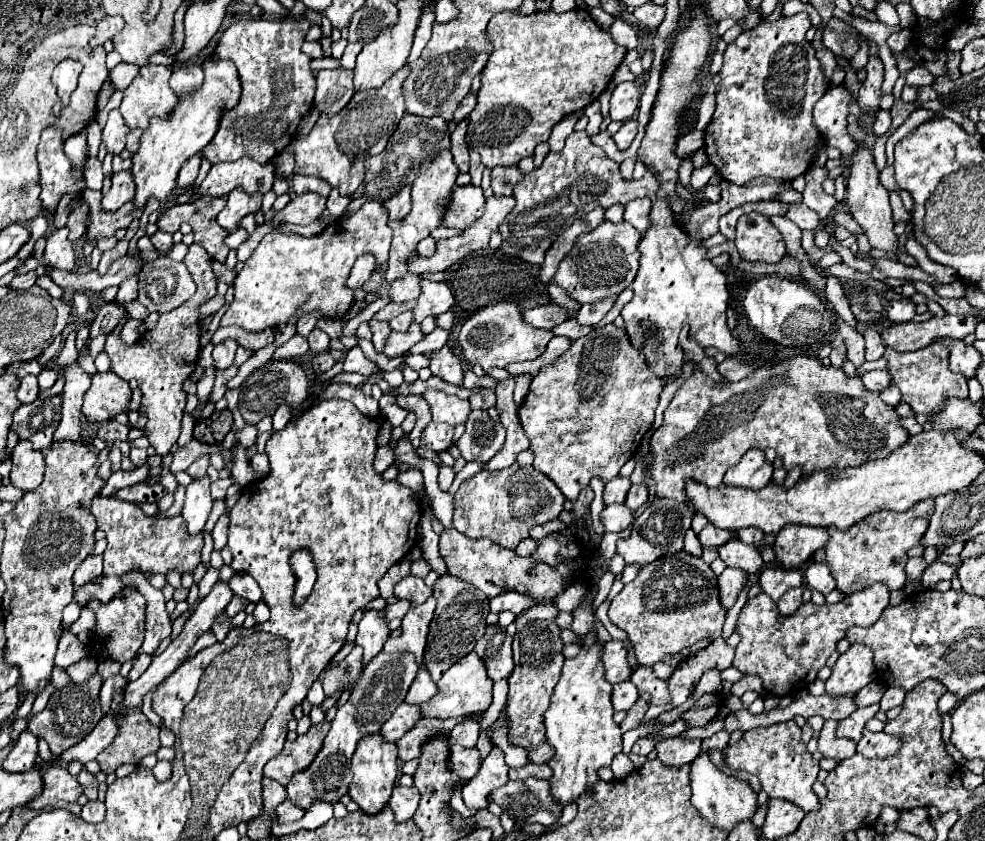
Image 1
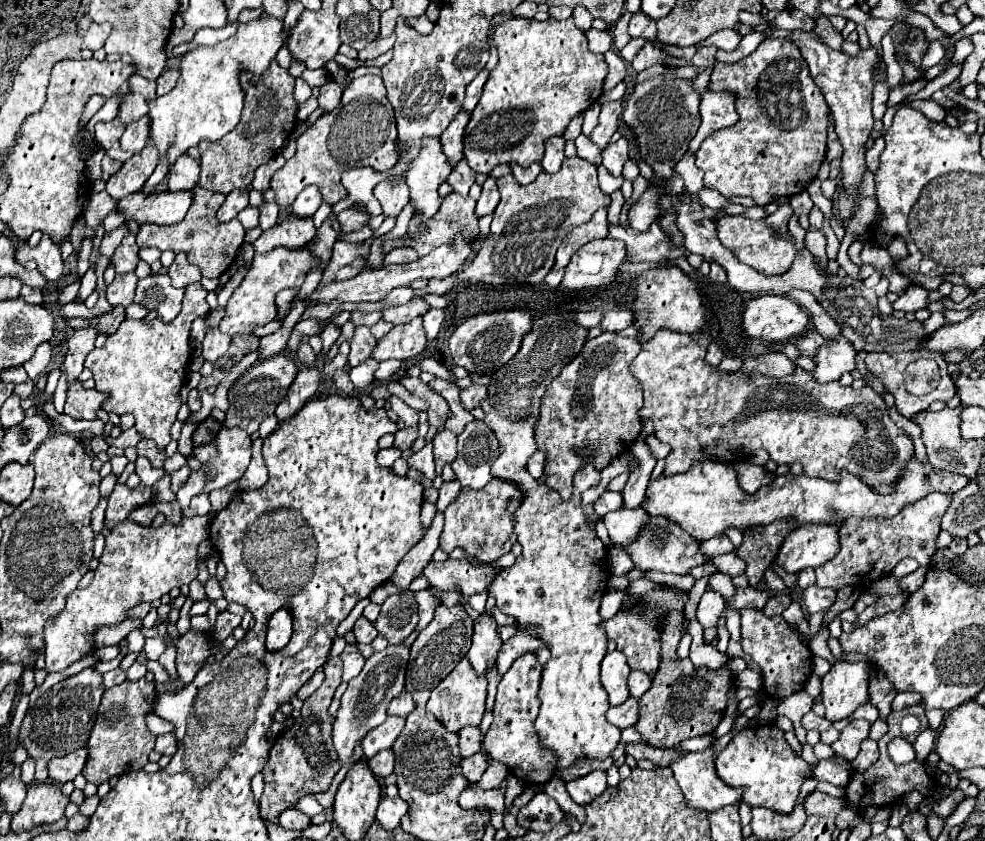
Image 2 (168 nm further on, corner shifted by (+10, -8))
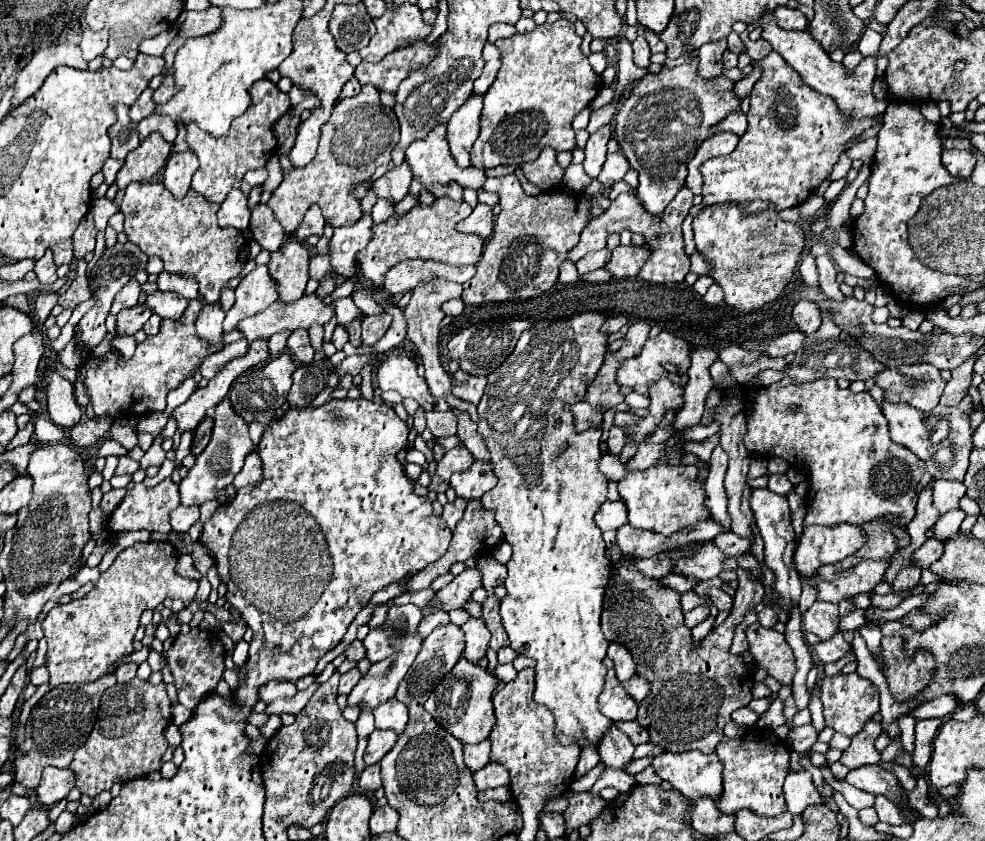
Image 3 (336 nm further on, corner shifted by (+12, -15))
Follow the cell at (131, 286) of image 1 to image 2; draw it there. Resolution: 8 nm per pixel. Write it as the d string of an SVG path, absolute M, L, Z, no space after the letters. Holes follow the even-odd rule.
M123 273L113 279L113 283L107 287L107 301L115 305L129 307L133 303L135 295L135 285L137 285L137 275L135 273Z

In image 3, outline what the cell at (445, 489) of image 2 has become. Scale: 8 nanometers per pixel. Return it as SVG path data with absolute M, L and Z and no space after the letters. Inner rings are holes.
M455 500L453 504L445 504L441 518L445 520L445 524L449 526L449 530L453 530L457 526L457 522L463 518L463 512L467 508L467 502L463 500Z

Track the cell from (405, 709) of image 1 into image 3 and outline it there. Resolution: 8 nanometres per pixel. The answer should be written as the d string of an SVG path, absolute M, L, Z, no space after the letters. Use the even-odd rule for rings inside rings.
M375 730L371 736L369 736L369 744L367 744L367 750L365 750L365 764L371 766L371 764L377 764L395 744L397 740L397 734L391 732L391 730Z

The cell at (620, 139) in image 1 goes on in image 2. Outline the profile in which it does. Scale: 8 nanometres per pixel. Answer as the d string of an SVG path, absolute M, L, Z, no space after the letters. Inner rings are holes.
M621 137L615 143L609 143L603 149L603 165L607 167L607 171L613 177L619 177L621 175L621 169L625 165L627 157L629 157L629 147L627 147L627 139L625 137Z

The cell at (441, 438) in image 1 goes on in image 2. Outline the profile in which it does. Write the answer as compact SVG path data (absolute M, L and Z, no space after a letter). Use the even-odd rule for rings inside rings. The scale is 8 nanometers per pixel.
M441 429L435 437L433 437L433 453L435 453L435 467L437 473L441 473L445 463L451 463L453 457L457 455L457 437L453 433L449 433L447 429Z

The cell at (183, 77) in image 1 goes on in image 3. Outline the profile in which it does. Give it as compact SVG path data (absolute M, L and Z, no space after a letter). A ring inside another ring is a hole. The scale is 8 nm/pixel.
M165 76L161 86L153 92L153 102L155 104L161 104L161 102L167 102L173 94L175 94L175 84L173 84L173 76Z

